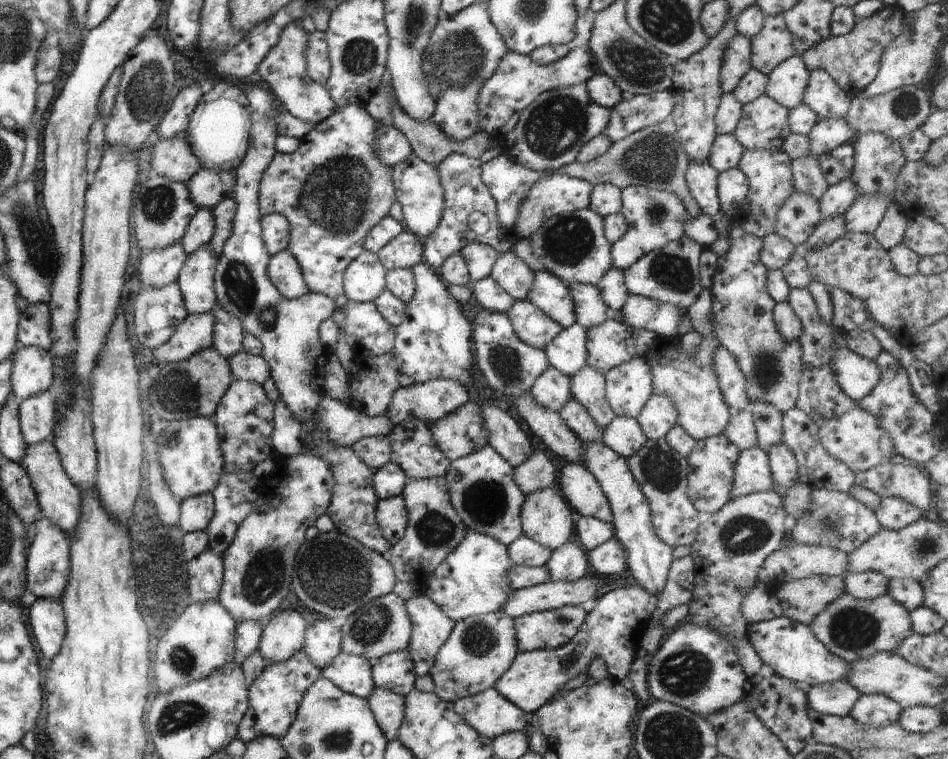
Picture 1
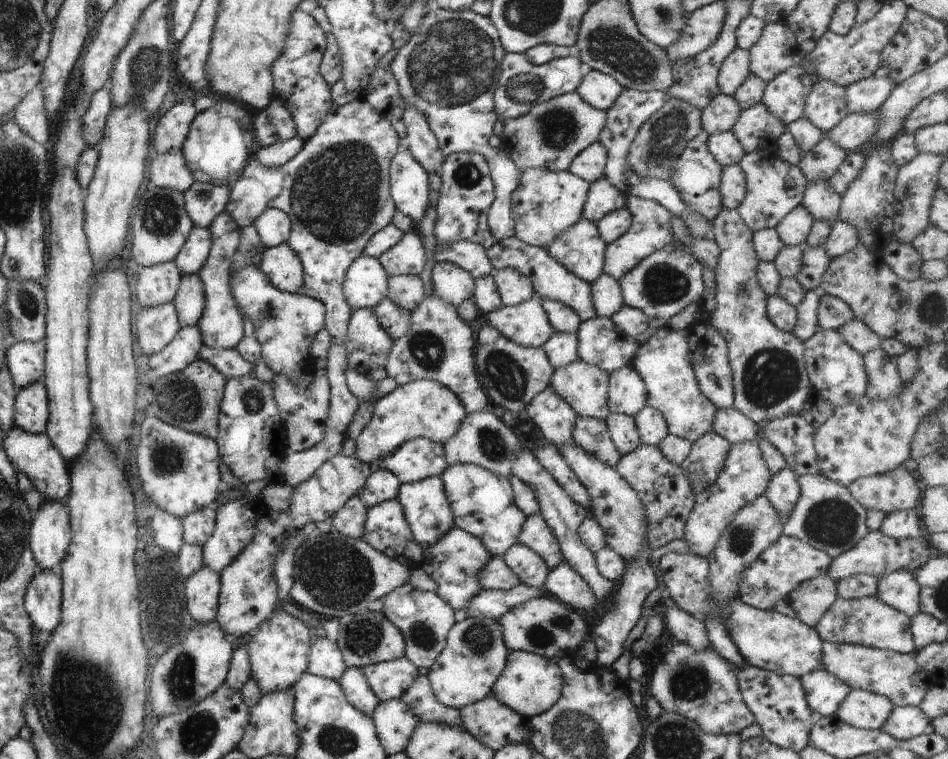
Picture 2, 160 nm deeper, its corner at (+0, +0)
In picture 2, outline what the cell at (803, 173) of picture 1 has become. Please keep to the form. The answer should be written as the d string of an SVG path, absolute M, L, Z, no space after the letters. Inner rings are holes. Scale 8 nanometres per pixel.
M806 182L801 205L810 212L815 221L833 224L838 218L840 196L827 183Z

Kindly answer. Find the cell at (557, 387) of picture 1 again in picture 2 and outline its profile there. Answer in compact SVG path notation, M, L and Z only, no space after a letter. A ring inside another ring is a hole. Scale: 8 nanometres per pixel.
M548 386L543 392L536 394L526 406L526 414L531 422L539 428L543 439L552 445L561 446L573 442L571 431L574 427L576 414Z

